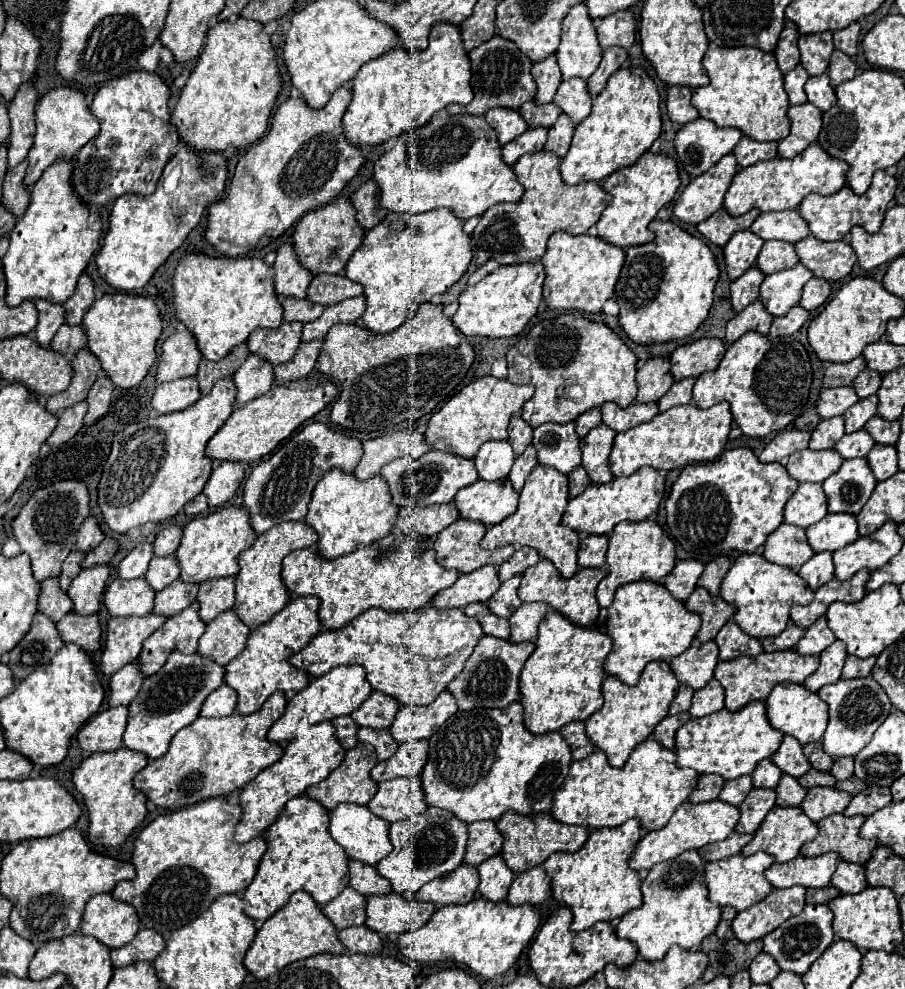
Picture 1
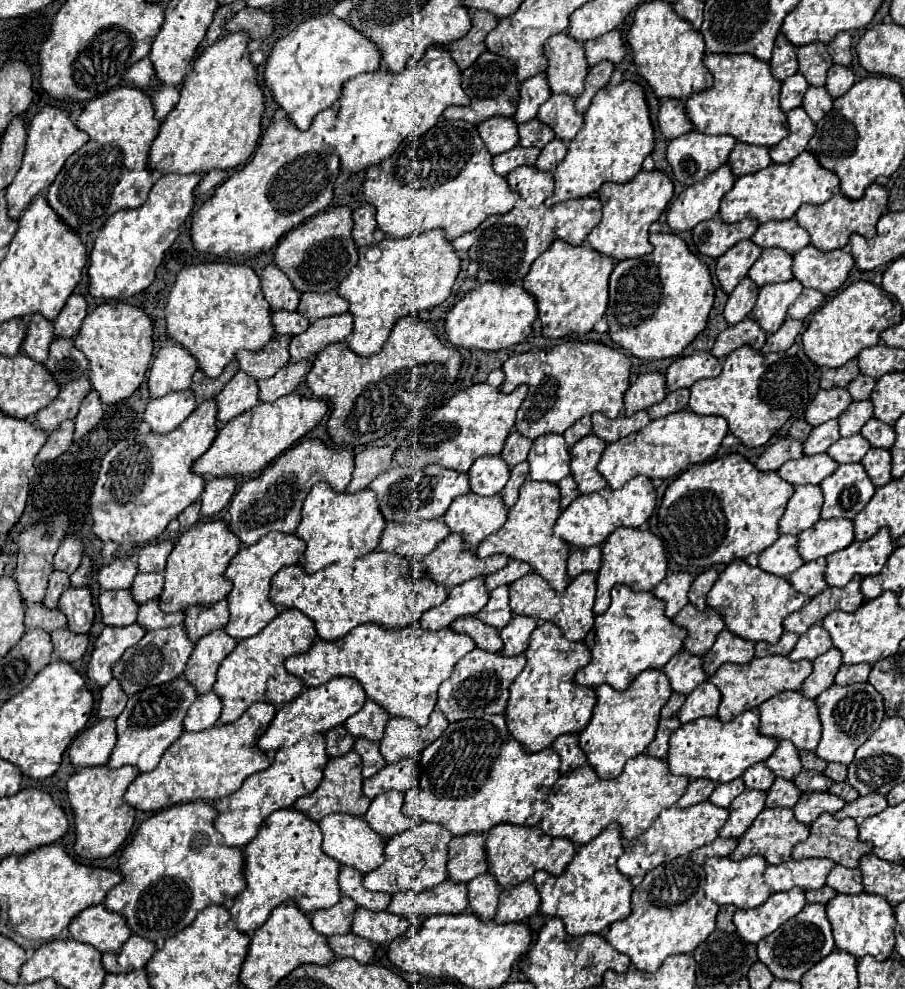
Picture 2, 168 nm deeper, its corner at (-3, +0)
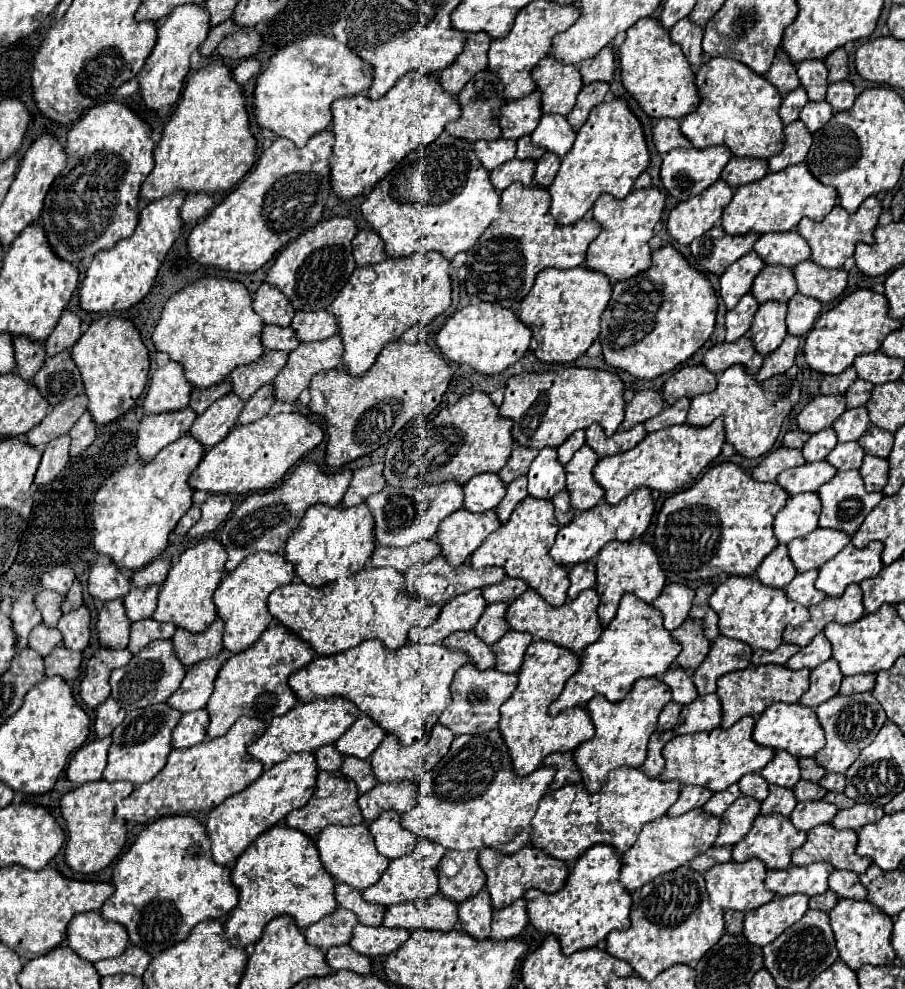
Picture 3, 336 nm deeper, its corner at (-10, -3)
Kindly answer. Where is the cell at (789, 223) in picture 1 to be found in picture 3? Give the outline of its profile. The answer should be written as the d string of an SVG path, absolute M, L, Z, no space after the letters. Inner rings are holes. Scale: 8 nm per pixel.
M797 231L787 233L765 233L755 243L753 251L767 263L767 265L783 265L795 267L801 261L807 261L811 251L807 241L799 237Z

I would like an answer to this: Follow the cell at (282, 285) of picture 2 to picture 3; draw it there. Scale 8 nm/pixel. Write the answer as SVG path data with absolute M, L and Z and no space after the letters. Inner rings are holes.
M263 283L257 289L253 299L253 311L263 319L265 325L277 325L277 327L289 327L295 315L289 299L267 283Z

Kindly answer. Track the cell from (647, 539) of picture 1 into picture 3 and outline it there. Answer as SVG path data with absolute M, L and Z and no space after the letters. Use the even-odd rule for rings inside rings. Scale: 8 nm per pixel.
M621 541L607 543L607 547L603 547L603 551L599 551L599 555L597 555L597 587L595 587L595 591L599 593L599 599L601 599L601 603L599 603L601 625L607 627L611 623L611 619L615 617L619 599L625 593L633 593L641 601L653 603L661 595L663 585L665 585L665 575L659 567L655 551L647 543L641 543L641 541L639 543L621 543Z

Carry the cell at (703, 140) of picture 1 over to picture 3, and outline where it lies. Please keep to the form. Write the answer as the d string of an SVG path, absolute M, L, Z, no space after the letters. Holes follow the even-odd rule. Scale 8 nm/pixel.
M723 145L721 147L707 147L707 149L695 149L695 147L675 149L675 151L667 153L661 163L663 187L673 199L687 201L687 199L699 195L701 191L705 191L709 185L713 185L719 179L719 175L729 159L731 159L731 153L727 153L727 147L723 147Z

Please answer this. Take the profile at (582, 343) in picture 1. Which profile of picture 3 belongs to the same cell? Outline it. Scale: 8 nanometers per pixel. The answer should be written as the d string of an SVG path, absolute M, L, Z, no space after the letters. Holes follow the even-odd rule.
M569 367L557 373L521 373L507 381L499 415L513 421L511 435L523 447L559 447L577 429L599 423L611 437L623 421L623 381L611 371Z

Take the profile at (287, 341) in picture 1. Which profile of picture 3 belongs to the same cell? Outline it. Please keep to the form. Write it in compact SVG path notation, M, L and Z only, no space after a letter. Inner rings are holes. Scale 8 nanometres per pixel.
M265 351L259 361L249 363L245 367L237 367L229 375L231 393L247 401L259 387L269 385L271 379L277 377L277 373L287 363L287 357L289 353L283 353L283 351Z

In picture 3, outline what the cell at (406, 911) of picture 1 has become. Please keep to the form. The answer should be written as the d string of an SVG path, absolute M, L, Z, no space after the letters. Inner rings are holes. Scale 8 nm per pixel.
M359 923L353 929L353 939L349 941L349 945L359 955L379 957L379 955L389 955L395 949L399 949L407 941L407 937L409 937L407 929L387 929L383 925L367 927Z

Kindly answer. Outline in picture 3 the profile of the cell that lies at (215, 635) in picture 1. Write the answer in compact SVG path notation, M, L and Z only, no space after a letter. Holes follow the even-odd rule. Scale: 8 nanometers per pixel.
M221 651L219 657L205 659L197 667L193 665L181 681L181 687L167 699L167 705L175 711L181 711L183 715L203 709L209 701L209 695L213 693L213 681L217 677L217 671L227 661L227 657L229 653Z

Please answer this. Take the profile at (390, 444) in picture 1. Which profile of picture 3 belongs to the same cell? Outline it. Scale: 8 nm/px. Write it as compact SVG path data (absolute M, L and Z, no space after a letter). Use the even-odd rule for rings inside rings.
M369 465L363 469L357 469L351 477L349 489L343 497L343 507L355 507L359 503L365 503L365 499L373 493L379 493L385 487L385 479L383 479L383 465Z

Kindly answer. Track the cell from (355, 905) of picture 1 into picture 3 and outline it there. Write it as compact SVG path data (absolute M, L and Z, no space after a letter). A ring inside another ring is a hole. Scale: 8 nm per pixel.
M337 907L331 915L325 915L325 919L319 919L315 925L305 929L305 941L309 945L315 945L323 951L335 945L347 945L351 941L351 931L359 923L355 919L355 913Z

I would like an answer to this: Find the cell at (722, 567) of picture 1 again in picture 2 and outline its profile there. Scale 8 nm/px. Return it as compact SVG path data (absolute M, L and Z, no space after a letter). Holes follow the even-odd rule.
M708 568L708 570L700 572L700 574L696 576L696 580L692 582L690 592L688 592L688 598L690 598L690 602L692 602L698 610L704 610L704 608L706 608L706 596L708 596L712 584L716 582L716 578L718 578L718 572L716 572L714 568Z

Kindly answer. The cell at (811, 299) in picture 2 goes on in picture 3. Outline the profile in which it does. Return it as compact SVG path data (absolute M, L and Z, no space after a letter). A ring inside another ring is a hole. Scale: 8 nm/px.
M795 293L787 303L787 333L797 337L805 335L813 327L819 313L821 313L821 303L817 299Z

